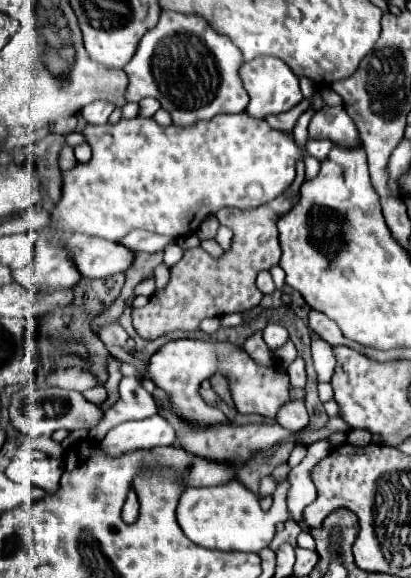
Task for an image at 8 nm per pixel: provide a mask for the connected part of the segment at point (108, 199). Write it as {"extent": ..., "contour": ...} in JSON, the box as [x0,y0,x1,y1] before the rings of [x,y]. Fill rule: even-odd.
{"extent":[51,113,301,241],"contour":[[[221,113],[217,117],[213,117],[211,121],[203,121],[191,127],[161,127],[157,125],[153,119],[147,117],[135,117],[135,119],[121,119],[115,125],[87,125],[83,135],[87,137],[87,143],[93,149],[93,157],[89,163],[77,163],[75,169],[65,171],[63,173],[63,195],[61,201],[53,207],[51,215],[53,215],[53,225],[51,229],[63,229],[63,231],[77,231],[77,233],[85,233],[91,237],[101,237],[107,241],[121,241],[121,237],[125,237],[131,229],[147,229],[151,233],[159,233],[159,235],[167,235],[167,237],[185,237],[189,233],[195,233],[201,225],[201,221],[209,215],[215,215],[219,209],[223,207],[237,207],[237,209],[253,209],[259,207],[271,199],[275,199],[277,195],[281,195],[295,179],[295,163],[297,159],[301,159],[301,149],[295,145],[295,139],[291,133],[281,133],[275,131],[267,125],[265,119],[253,119],[247,113],[239,113],[239,115],[229,115],[229,113]]]}

